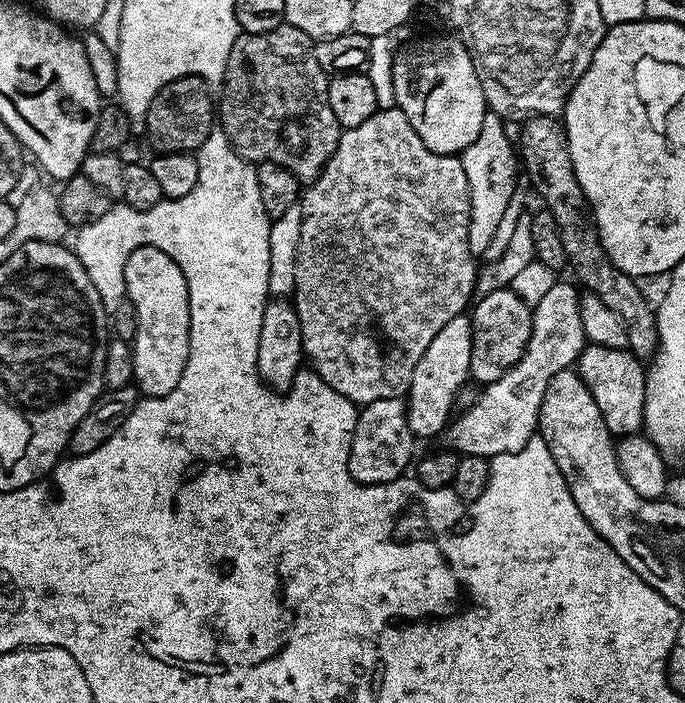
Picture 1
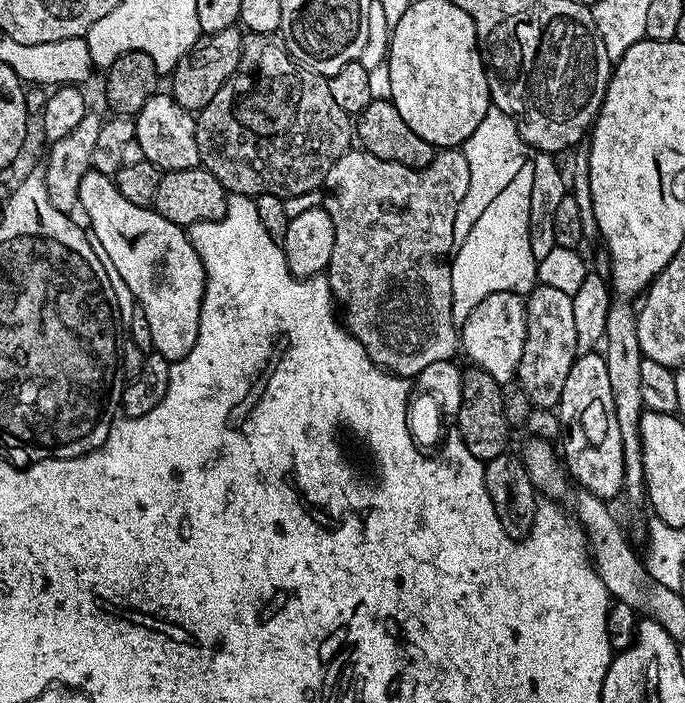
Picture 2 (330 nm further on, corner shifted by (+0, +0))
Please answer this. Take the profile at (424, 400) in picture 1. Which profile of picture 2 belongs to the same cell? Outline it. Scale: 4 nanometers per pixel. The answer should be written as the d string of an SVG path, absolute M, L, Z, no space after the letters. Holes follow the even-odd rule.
M495 292L490 298L482 298L478 306L466 318L458 332L462 352L469 356L475 367L486 370L501 386L516 380L518 362L522 362L522 350L526 342L526 300L519 292Z

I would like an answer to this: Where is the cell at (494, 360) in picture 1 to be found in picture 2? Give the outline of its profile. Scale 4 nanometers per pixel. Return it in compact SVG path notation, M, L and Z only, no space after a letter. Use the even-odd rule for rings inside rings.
M537 283L526 296L526 342L522 350L522 362L518 362L516 380L526 390L526 398L537 409L555 409L562 398L562 386L570 374L570 366L576 361L575 328L571 295L552 286Z

